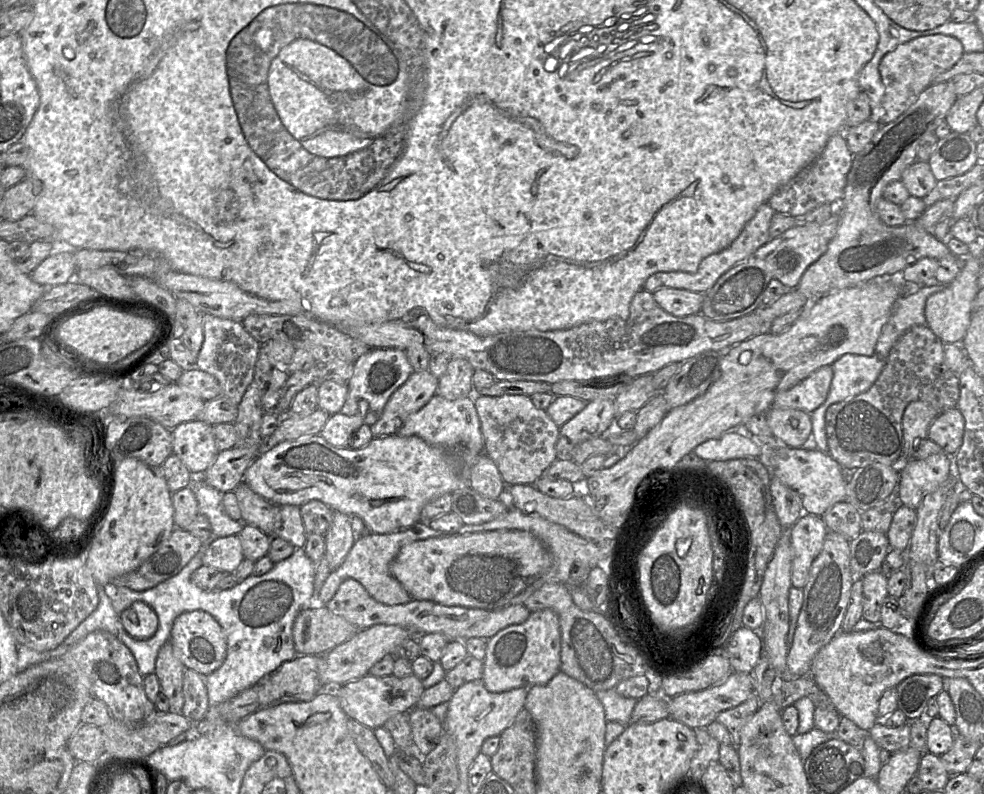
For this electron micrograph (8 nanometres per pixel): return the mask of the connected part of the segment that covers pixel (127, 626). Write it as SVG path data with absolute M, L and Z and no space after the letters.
M142 601L131 604L120 613L119 618L125 631L138 640L151 638L159 626L156 612L150 605Z

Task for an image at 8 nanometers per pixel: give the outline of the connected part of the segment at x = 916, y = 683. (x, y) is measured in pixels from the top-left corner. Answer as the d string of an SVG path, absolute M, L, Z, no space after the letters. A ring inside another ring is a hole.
M914 674L896 686L897 705L908 721L924 717L928 701L944 689L944 679L937 674Z

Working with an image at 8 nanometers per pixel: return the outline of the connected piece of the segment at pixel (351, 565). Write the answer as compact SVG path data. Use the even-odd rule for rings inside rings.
M417 522L408 528L394 531L388 534L376 534L367 532L356 538L350 552L343 562L332 570L323 583L322 587L316 592L315 602L326 605L335 595L340 584L346 579L355 579L360 582L367 592L378 602L386 605L397 605L407 603L412 600L411 595L404 586L391 574L390 564L397 556L400 549L413 541L425 540L427 538L445 537L452 534L434 530L427 522Z

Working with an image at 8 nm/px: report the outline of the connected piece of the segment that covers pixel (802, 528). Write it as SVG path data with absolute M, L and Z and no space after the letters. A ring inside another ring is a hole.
M803 513L789 528L793 549L791 565L791 583L793 587L803 589L808 580L812 562L822 550L828 533L821 516Z

